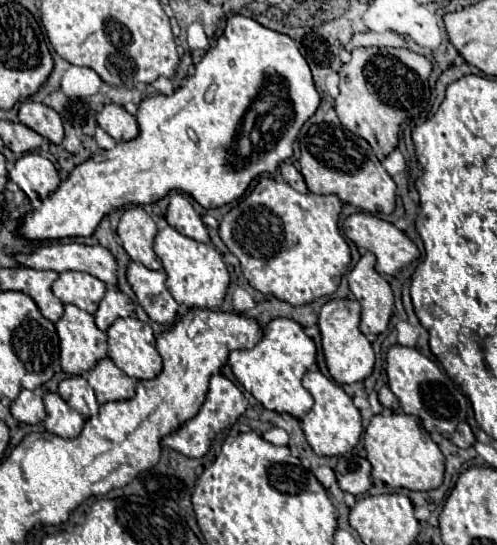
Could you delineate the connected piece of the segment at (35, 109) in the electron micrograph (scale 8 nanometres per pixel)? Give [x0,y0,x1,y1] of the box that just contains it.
[19,100,63,144]

